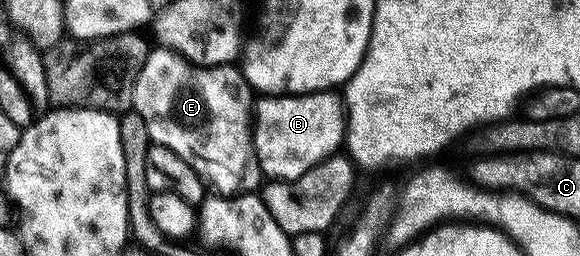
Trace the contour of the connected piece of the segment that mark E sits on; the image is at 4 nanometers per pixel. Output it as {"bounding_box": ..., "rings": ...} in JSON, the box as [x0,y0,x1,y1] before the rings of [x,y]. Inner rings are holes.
{"bounding_box":[132,48,262,197],"rings":[[[153,48],[148,54],[145,70],[151,69],[184,69],[180,78],[176,77],[151,77],[148,71],[141,73],[140,82],[134,87],[132,109],[145,120],[149,131],[149,139],[153,145],[170,147],[174,155],[186,159],[190,167],[209,186],[212,185],[217,194],[222,197],[234,197],[245,191],[256,191],[261,188],[262,174],[260,164],[254,151],[252,142],[252,115],[254,112],[254,90],[245,79],[239,68],[231,65],[216,65],[205,67],[189,64],[183,57],[169,49]]]}

